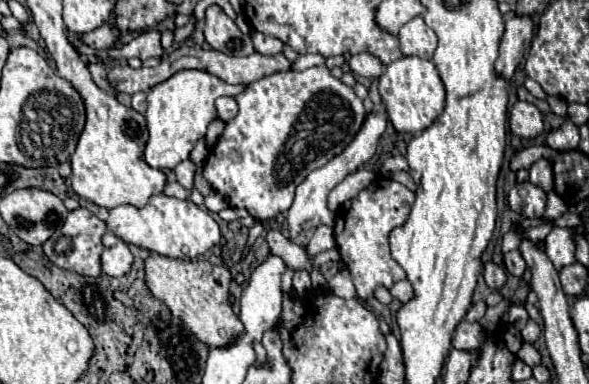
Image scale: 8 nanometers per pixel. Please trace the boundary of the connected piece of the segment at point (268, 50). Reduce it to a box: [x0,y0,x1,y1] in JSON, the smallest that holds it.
[251,31,283,55]

